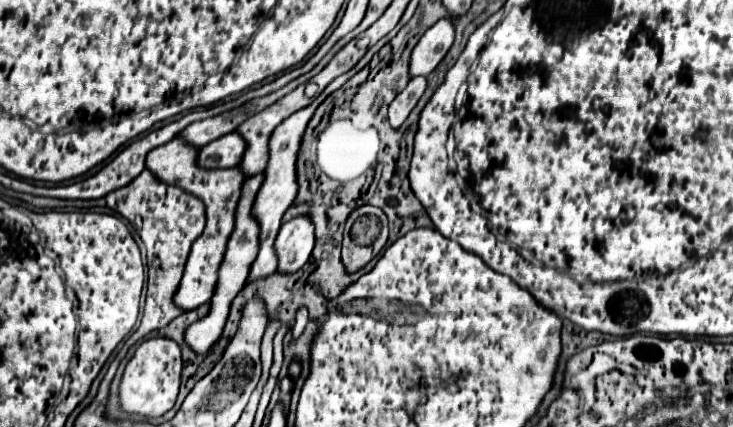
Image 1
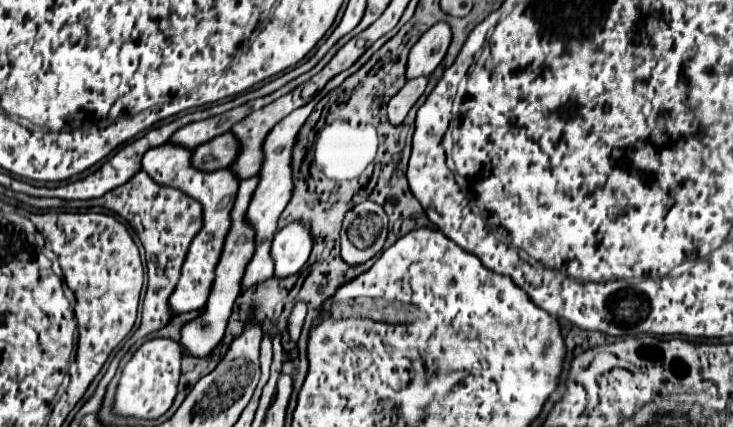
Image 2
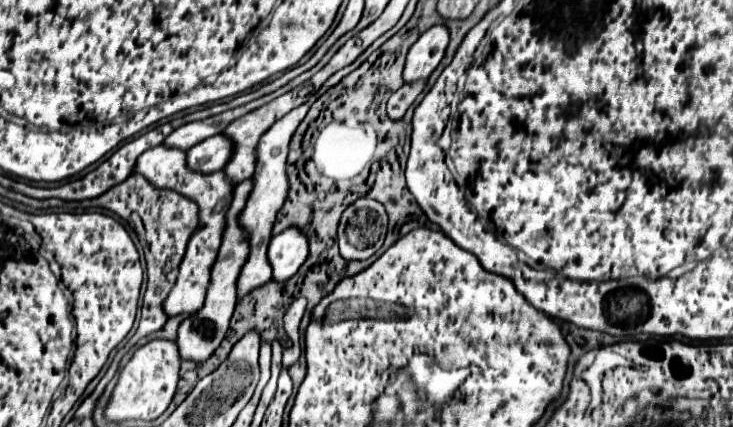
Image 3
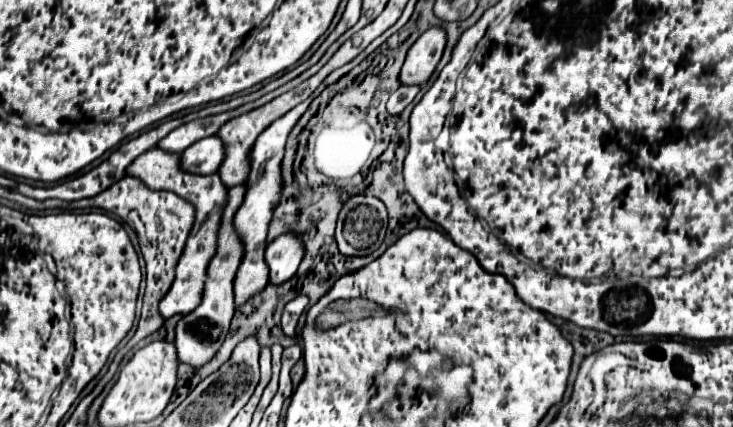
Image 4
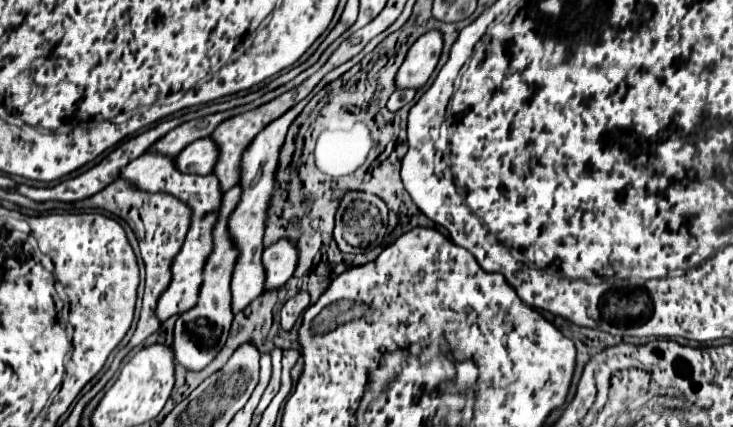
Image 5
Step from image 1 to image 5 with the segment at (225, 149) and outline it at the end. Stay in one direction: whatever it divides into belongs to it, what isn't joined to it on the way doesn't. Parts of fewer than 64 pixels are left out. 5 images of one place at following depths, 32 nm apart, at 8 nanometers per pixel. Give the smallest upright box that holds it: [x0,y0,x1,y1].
[176,138,220,174]

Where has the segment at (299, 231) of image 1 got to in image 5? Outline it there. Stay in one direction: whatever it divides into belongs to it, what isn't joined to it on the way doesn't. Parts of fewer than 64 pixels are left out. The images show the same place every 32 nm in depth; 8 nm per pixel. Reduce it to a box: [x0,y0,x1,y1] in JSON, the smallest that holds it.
[262,238,298,290]

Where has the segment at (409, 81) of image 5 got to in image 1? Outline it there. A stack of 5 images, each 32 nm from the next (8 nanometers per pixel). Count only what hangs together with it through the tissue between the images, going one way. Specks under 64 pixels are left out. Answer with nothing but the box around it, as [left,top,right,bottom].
[410,18,454,76]

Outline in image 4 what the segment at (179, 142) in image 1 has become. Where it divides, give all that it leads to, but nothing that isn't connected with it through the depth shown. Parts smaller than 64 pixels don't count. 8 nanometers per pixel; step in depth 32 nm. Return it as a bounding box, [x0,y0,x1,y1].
[128,148,228,318]

